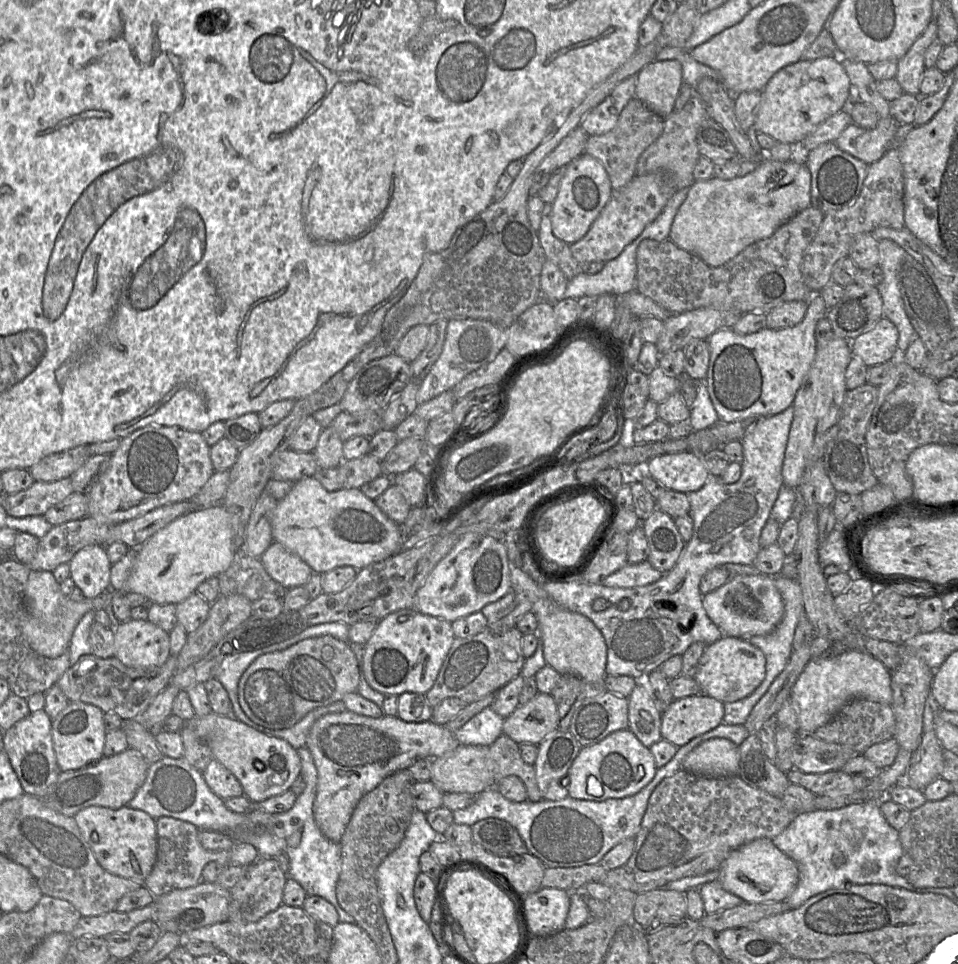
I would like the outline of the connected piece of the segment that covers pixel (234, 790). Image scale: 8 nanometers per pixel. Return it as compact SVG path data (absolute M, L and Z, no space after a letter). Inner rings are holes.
M213 759L202 773L212 792L223 800L244 795L240 781L218 760Z

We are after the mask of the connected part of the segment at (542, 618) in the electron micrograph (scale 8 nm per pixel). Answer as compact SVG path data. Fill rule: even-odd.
M511 562L509 569L514 593L524 593L533 603L531 612L538 620L538 640L542 640L546 664L560 675L576 676L586 682L603 682L607 646L599 629L587 617L557 604L529 575Z

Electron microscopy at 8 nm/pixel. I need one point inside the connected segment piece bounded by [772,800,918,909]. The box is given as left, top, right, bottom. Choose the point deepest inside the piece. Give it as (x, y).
(855, 845)

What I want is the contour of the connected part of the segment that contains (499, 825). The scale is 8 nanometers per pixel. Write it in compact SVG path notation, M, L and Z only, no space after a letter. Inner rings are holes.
M487 818L471 829L474 843L494 855L519 856L528 853L517 830L504 820Z

